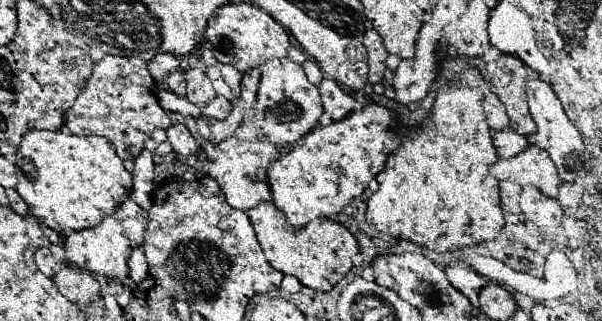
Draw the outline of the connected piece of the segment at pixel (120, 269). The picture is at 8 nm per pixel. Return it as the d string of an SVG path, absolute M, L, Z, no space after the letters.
M125 197L111 215L105 215L99 223L95 223L95 227L87 227L87 229L71 229L71 231L63 231L61 233L61 247L65 251L63 261L81 267L81 269L89 269L93 273L105 275L105 277L119 277L119 275L127 275L127 255L139 245L143 243L143 233L145 233L145 225L149 223L149 213L145 209L141 209L131 197Z

